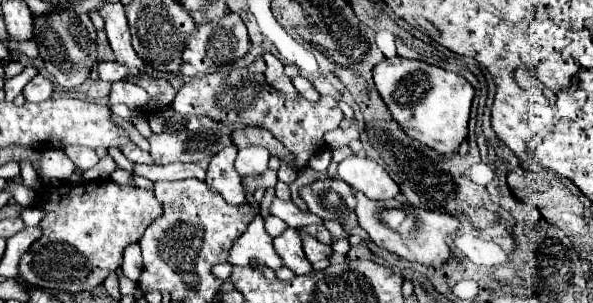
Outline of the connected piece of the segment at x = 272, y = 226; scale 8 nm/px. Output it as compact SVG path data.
M267 216L267 218L265 218L265 226L267 226L267 232L269 232L271 236L279 236L279 234L287 228L287 224L285 224L283 220L279 220L277 216Z

